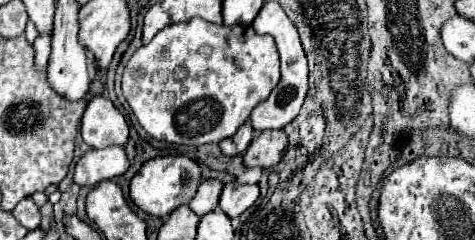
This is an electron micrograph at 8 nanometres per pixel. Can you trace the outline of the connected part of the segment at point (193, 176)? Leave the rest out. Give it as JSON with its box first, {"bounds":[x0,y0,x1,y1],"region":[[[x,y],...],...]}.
{"bounds":[130,155,200,217],"region":[[[168,155],[168,157],[154,157],[146,161],[140,171],[130,181],[130,199],[134,205],[138,205],[142,211],[164,217],[170,215],[176,207],[188,205],[188,201],[194,197],[200,181],[200,167],[196,161],[192,161],[186,155]]]}

